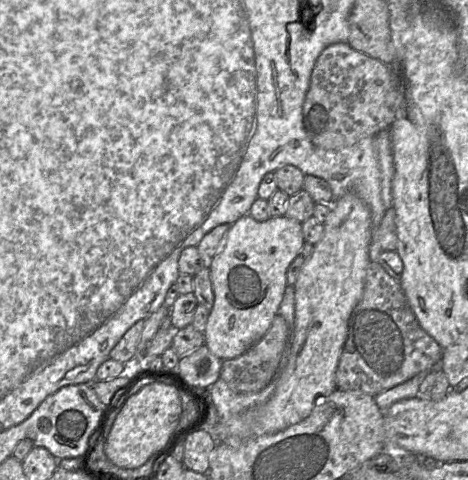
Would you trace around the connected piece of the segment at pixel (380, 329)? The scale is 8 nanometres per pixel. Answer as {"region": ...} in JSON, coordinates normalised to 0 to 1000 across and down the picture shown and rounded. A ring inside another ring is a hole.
{"region":[[[793,544],[782,569],[774,621],[756,640],[744,669],[741,702],[716,779],[720,810],[771,815],[801,825],[921,767],[944,746],[944,729],[897,679],[853,585],[835,577],[812,548]]]}

